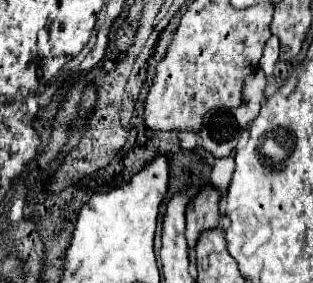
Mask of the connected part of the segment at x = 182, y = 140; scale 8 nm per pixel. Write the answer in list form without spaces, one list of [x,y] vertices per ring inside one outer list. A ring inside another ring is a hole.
[[[182,131],[178,134],[179,146],[183,150],[193,150],[197,144],[199,135],[190,131]]]

